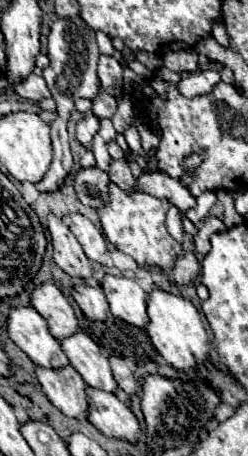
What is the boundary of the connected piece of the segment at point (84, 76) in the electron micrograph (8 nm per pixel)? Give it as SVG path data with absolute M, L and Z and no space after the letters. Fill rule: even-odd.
M81 16L75 18L57 18L49 26L49 68L43 70L43 78L47 82L47 88L57 104L57 118L69 120L69 114L73 110L73 100L77 98L95 98L99 90L99 78L97 78L97 60L99 60L99 48L95 44L95 32L83 22Z

